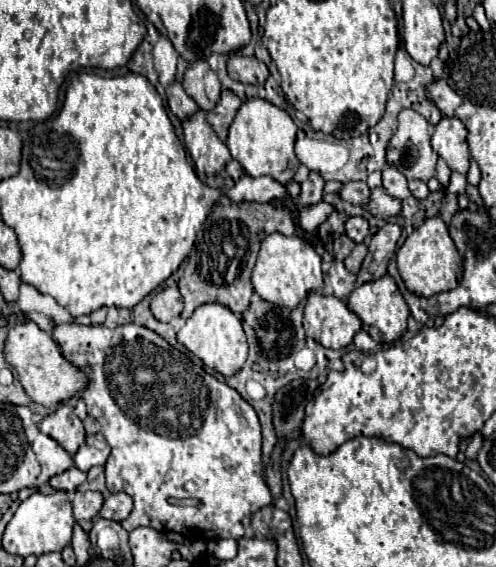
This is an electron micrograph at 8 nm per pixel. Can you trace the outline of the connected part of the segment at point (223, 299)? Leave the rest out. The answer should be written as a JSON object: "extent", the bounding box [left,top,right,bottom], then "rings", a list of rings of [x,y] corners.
{"extent":[178,197,296,319],"rings":[[[220,197],[216,201],[198,233],[184,275],[180,277],[178,283],[180,293],[184,297],[184,313],[182,313],[184,319],[188,319],[192,311],[204,303],[222,303],[232,313],[242,317],[254,293],[250,275],[258,257],[260,241],[266,237],[266,225],[268,233],[278,231],[282,235],[294,235],[296,229],[294,219],[286,207],[272,207],[260,203],[234,203],[228,197]]]}

